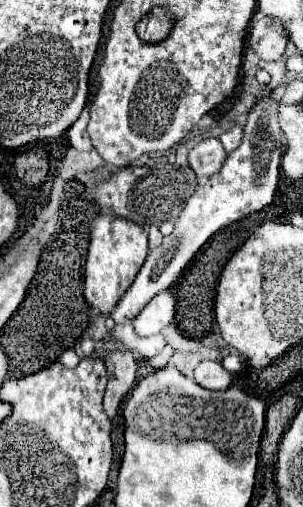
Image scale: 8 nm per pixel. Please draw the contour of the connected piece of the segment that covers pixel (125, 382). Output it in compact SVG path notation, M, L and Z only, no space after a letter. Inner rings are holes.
M115 349L105 357L105 365L107 365L109 383L107 383L103 407L105 407L105 413L109 415L109 419L113 421L119 415L121 401L135 385L137 363L135 363L135 357L131 351Z

